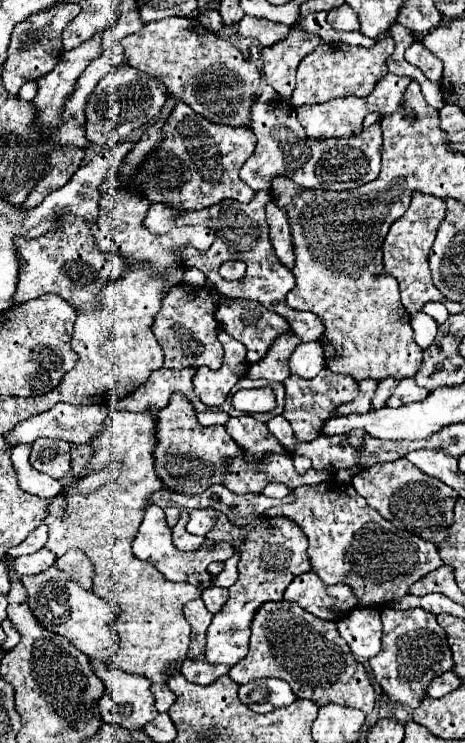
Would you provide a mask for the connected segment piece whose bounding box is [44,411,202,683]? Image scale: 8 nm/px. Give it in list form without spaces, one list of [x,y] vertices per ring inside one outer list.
[[[110,411],[106,429],[90,443],[94,447],[90,471],[96,473],[108,467],[108,463],[120,463],[120,477],[112,483],[104,483],[88,495],[76,493],[74,485],[66,483],[66,487],[50,501],[44,523],[50,533],[46,549],[54,551],[56,557],[62,557],[68,549],[84,551],[94,567],[92,591],[118,609],[118,619],[114,619],[112,625],[118,643],[112,667],[122,669],[124,673],[142,675],[148,681],[164,683],[166,667],[176,659],[184,661],[190,645],[190,623],[184,619],[182,607],[184,603],[198,599],[202,591],[190,583],[168,581],[154,565],[136,559],[130,549],[152,493],[162,489],[152,457],[156,447],[154,427],[154,413]]]

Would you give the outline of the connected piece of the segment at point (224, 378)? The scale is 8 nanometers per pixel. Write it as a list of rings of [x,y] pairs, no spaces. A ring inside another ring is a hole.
[[[224,331],[218,333],[218,339],[222,341],[226,351],[222,367],[218,371],[200,367],[192,379],[194,391],[208,407],[220,407],[222,401],[226,401],[230,389],[246,375],[246,369],[248,369],[244,345],[228,337]]]

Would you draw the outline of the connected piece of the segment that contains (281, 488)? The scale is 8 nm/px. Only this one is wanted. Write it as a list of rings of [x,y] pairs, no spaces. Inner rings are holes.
[[[272,483],[272,485],[266,485],[266,489],[262,491],[266,497],[276,497],[276,499],[284,499],[288,493],[290,493],[290,489],[286,487],[286,485],[282,485],[282,483]]]

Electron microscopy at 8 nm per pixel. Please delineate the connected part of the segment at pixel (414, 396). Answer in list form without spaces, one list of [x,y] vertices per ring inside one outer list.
[[[402,379],[400,385],[396,387],[396,391],[390,395],[390,399],[386,401],[386,407],[400,407],[400,405],[408,405],[408,403],[416,403],[422,401],[426,397],[426,389],[420,389],[414,379]]]

